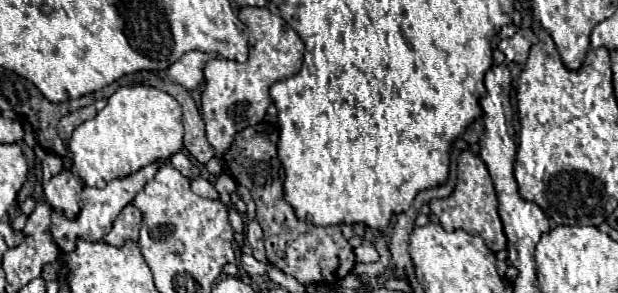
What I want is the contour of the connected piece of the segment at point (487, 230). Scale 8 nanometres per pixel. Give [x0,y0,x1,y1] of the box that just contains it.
[429,151,507,251]

